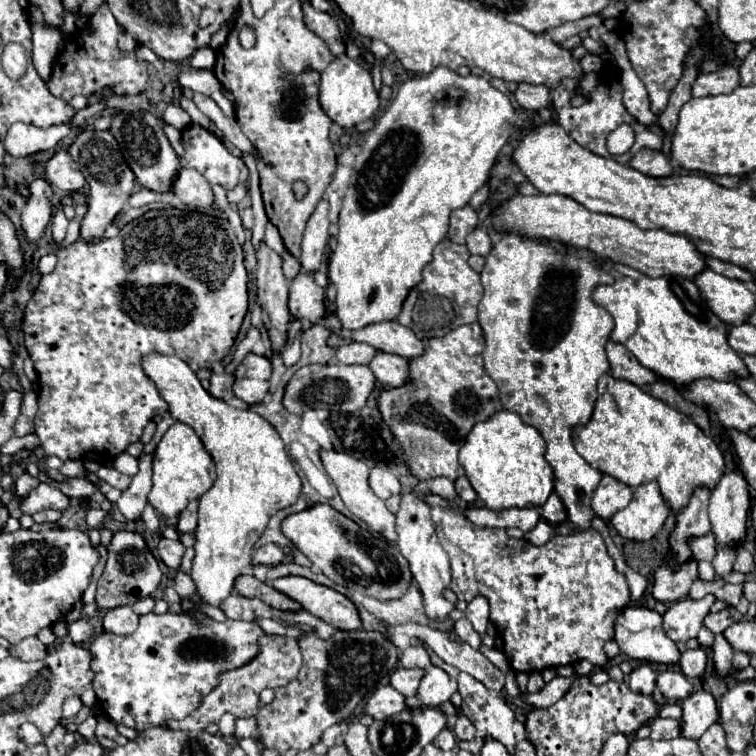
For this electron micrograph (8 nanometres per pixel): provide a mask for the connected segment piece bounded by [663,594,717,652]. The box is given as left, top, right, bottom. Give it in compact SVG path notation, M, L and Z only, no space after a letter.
M707 594L701 600L691 600L691 598L683 598L677 600L663 616L663 628L665 634L675 640L678 644L680 652L686 650L686 643L691 638L697 636L699 626L703 624L703 618L709 614L709 608L715 604L715 596Z

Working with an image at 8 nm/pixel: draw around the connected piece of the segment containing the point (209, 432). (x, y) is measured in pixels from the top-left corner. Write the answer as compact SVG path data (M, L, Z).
M153 352L143 358L141 366L167 402L171 418L189 424L197 432L217 466L215 484L199 498L199 526L195 530L197 542L191 570L191 578L197 584L193 600L215 606L231 594L235 578L251 566L253 546L265 532L269 518L299 500L301 478L279 432L253 410L241 410L213 398L187 362Z

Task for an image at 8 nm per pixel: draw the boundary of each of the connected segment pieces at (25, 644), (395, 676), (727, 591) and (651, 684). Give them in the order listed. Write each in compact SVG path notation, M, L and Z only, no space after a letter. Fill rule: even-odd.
M29 636L29 638L23 638L19 644L13 644L9 648L9 654L19 660L33 662L33 660L43 660L43 656L47 656L47 648L39 642L37 636Z
M397 668L393 674L391 674L391 686L403 694L403 696L415 696L417 694L417 686L419 686L419 680L423 678L423 670L407 670L407 668Z
M725 584L723 586L723 602L727 602L729 606L737 606L739 598L743 596L743 588L741 586L733 586L733 584Z
M641 664L639 668L635 668L631 674L629 674L629 686L633 692L639 692L639 694L653 694L655 692L655 672L647 666L647 664Z

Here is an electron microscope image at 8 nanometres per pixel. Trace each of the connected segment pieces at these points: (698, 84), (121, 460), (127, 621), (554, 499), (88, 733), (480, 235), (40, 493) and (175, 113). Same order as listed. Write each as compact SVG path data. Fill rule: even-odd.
M721 66L715 72L703 72L693 84L693 96L711 96L711 94L727 94L739 86L739 72L733 66Z
M121 452L117 458L115 458L115 468L127 476L135 476L139 472L139 466L137 466L137 458L129 456L127 452Z
M119 606L119 608L111 608L105 618L103 618L103 628L111 634L119 634L119 636L127 636L131 632L135 632L139 622L139 616L131 610L131 606Z
M553 492L553 494L549 496L549 500L541 506L541 514L543 514L543 518L545 518L549 524L553 524L553 526L563 524L563 522L567 520L567 510L565 510L561 498L559 498L555 492Z
M89 716L85 722L81 722L79 724L79 728L77 728L77 732L85 738L85 740L93 740L95 738L95 718L93 716Z
M473 230L469 236L467 236L467 248L471 254L479 254L479 256L487 256L489 250L491 250L491 240L487 236L487 232L483 230Z
M39 484L27 500L21 502L21 510L25 514L35 514L43 510L65 510L69 506L69 498L63 496L57 488L51 488L49 484Z
M167 104L165 112L163 112L163 120L165 120L167 124L171 124L171 126L179 128L179 130L191 124L189 114L187 114L179 104Z

